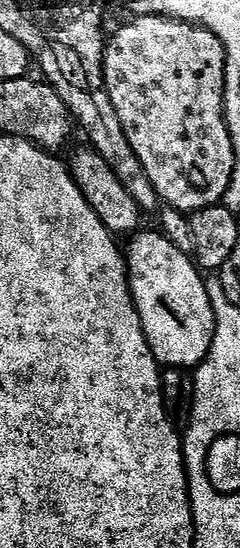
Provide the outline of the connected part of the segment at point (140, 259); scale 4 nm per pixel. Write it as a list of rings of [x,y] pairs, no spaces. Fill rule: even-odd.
[[[140,230],[127,241],[126,263],[128,265],[128,285],[132,291],[132,301],[138,310],[138,318],[144,327],[146,342],[154,354],[156,363],[164,368],[195,369],[206,358],[212,345],[216,329],[216,315],[210,302],[210,294],[204,285],[205,277],[194,263],[189,253],[178,250],[174,242],[164,237],[163,231],[144,232]]]

